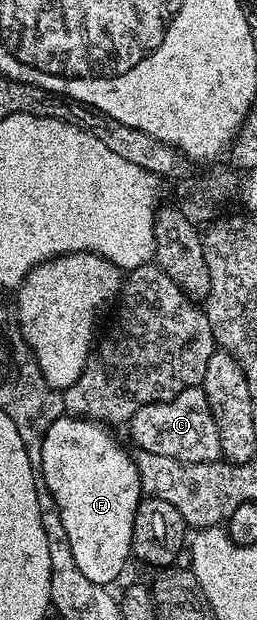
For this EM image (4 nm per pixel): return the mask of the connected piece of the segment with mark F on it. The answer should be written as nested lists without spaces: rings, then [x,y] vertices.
[[[64,416],[53,420],[41,444],[41,472],[57,504],[57,512],[61,512],[61,524],[65,524],[65,536],[69,536],[69,548],[73,548],[77,568],[81,568],[81,572],[87,579],[93,580],[93,584],[110,587],[111,582],[122,576],[127,558],[132,557],[133,520],[144,492],[139,479],[139,466],[132,451],[127,451],[107,430],[110,429],[106,425],[91,422],[87,418]]]

